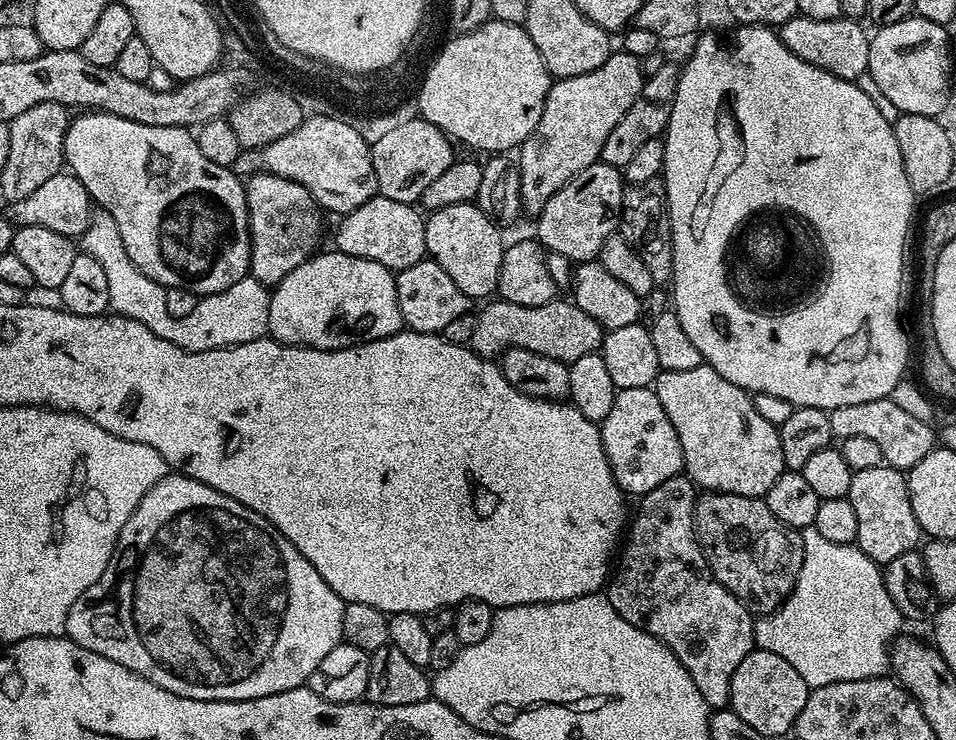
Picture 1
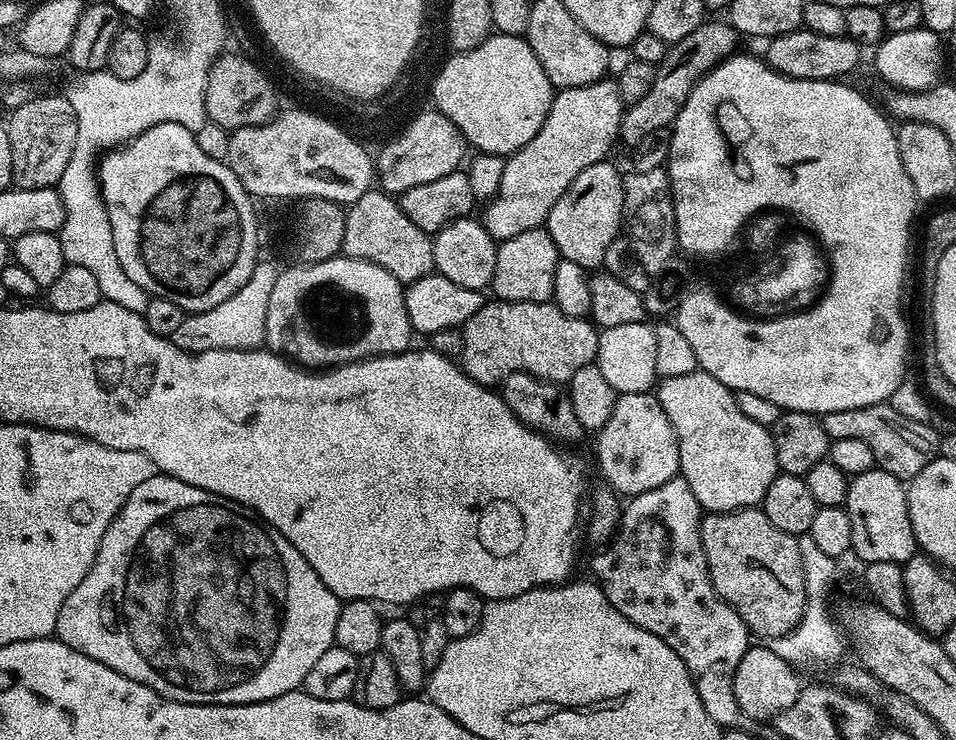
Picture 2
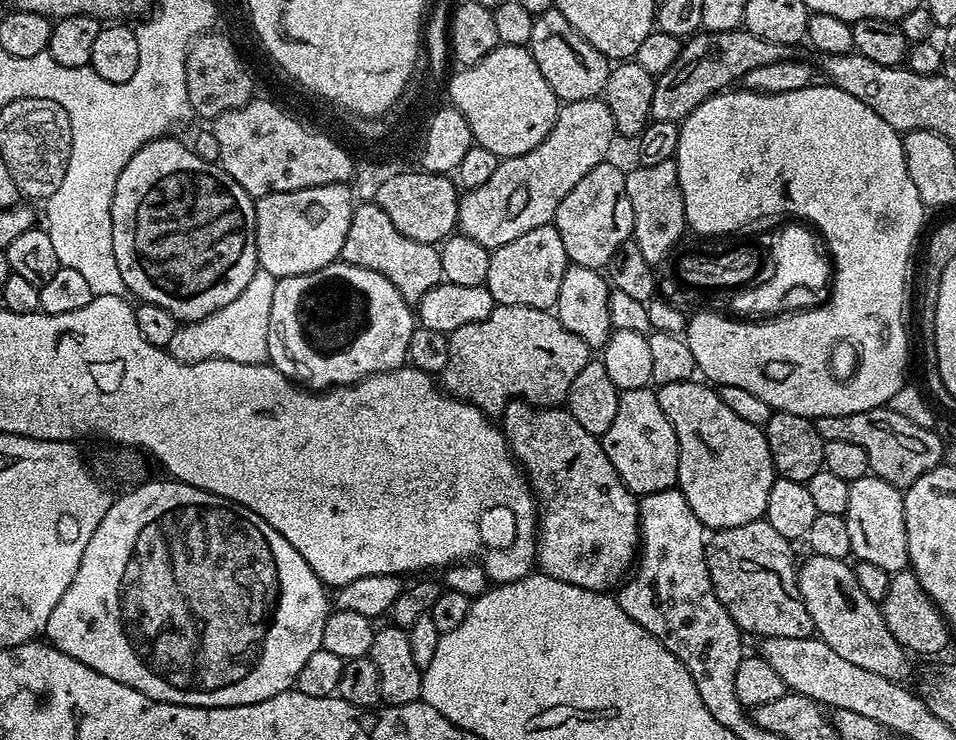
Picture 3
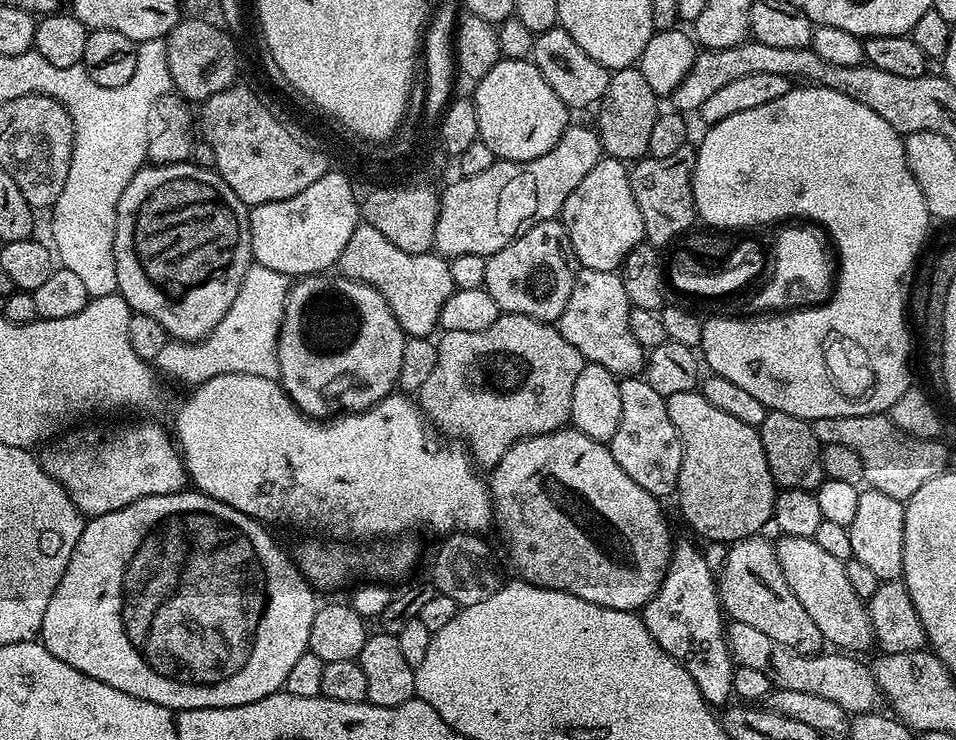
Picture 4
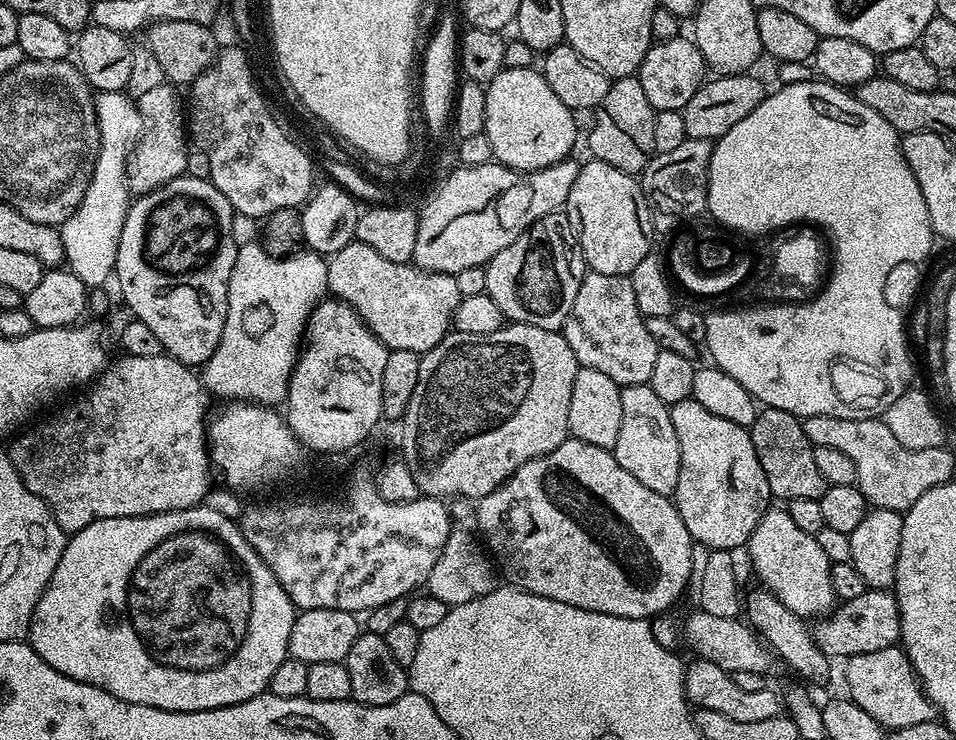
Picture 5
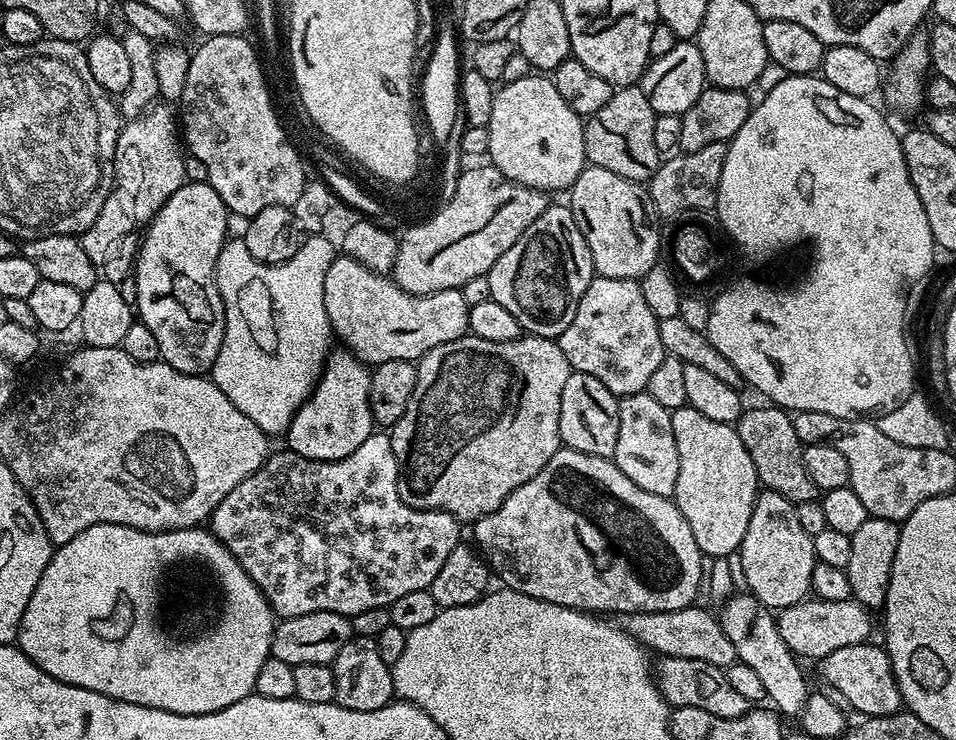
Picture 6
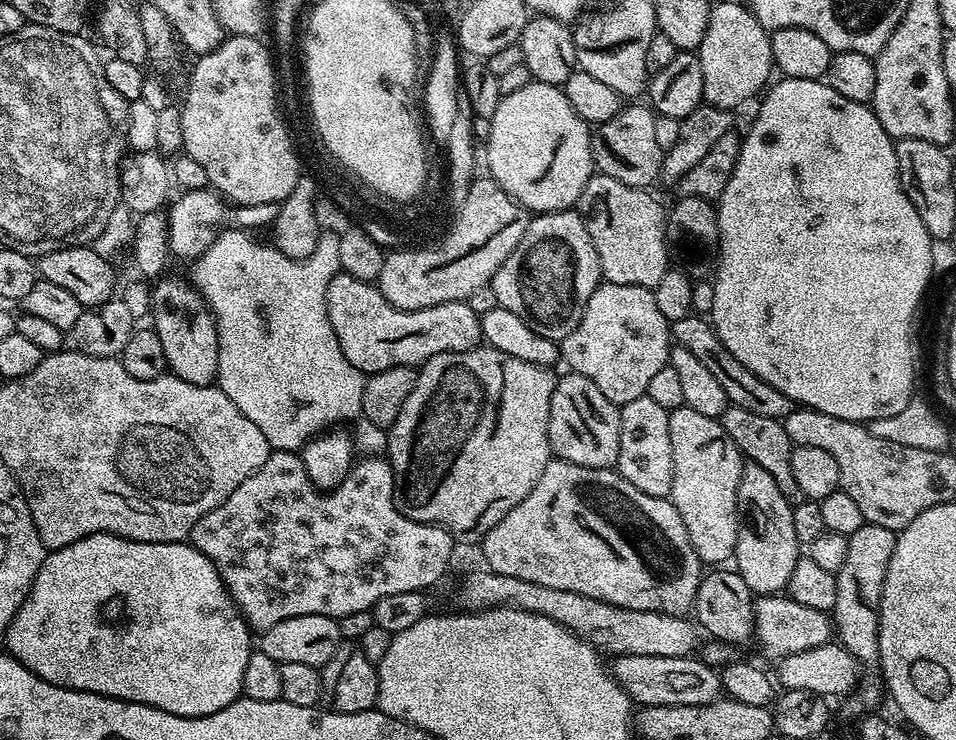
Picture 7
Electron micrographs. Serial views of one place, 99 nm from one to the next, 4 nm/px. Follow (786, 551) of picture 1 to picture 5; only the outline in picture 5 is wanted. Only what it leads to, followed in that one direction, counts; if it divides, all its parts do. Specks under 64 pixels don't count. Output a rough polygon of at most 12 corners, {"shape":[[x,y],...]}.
{"shape":[[764,588],[744,612],[760,638],[798,674],[826,683],[832,660],[807,621]]}

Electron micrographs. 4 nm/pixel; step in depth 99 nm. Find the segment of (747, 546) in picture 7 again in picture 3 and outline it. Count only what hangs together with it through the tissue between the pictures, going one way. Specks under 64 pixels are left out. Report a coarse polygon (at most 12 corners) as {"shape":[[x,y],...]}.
{"shape":[[809,555],[800,598],[853,666],[907,681],[909,653],[848,560]]}

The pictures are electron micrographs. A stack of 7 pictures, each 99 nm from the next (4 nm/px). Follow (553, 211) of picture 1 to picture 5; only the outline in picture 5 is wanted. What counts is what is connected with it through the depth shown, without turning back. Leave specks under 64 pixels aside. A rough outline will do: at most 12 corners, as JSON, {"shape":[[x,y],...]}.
{"shape":[[588,158],[566,211],[593,272],[631,277],[653,251],[631,172]]}

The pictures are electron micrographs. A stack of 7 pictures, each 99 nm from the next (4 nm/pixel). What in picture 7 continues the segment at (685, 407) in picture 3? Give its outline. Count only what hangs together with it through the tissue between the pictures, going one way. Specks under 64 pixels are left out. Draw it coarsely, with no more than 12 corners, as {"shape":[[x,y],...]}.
{"shape":[[669,411],[672,505],[701,562],[733,559],[746,460],[715,416]]}

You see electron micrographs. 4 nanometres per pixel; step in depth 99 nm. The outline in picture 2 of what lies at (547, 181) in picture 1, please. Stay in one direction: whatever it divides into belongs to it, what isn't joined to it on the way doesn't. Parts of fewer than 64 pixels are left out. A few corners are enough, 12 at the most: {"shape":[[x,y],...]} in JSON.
{"shape":[[608,78],[559,89],[504,161],[482,215],[492,239],[541,227],[620,135]]}

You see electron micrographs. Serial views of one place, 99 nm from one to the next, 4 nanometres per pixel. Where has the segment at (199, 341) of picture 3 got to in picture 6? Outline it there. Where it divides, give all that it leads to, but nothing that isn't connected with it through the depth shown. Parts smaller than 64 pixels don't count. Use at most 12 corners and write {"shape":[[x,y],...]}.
{"shape":[[224,241],[210,378],[287,433],[334,348],[322,286],[338,248],[281,264]]}

